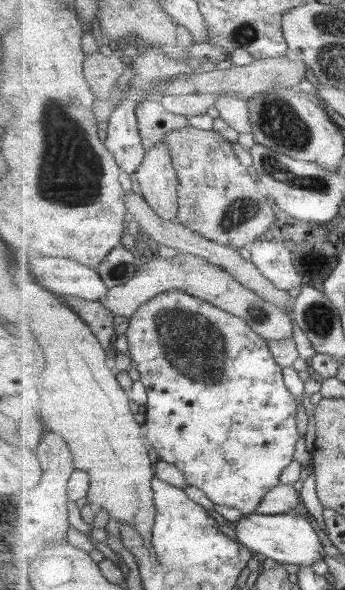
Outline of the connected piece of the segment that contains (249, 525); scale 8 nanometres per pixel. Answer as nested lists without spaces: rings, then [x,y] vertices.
[[[293,512],[277,515],[250,514],[240,518],[235,528],[236,536],[242,544],[252,552],[275,560],[277,564],[295,564],[296,566],[312,566],[324,560],[324,543],[320,541],[316,526],[306,516],[296,515]]]

